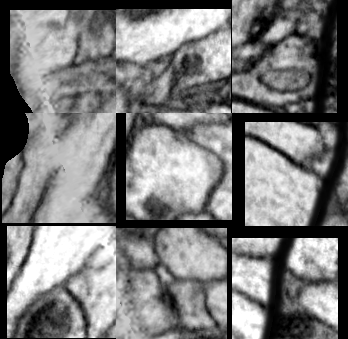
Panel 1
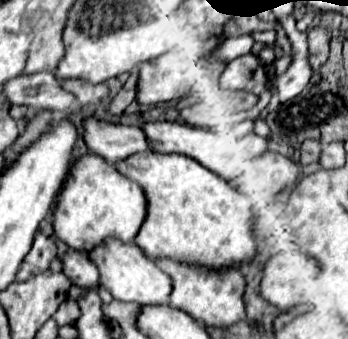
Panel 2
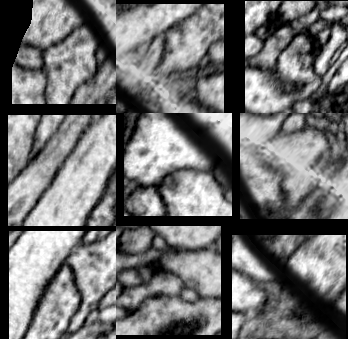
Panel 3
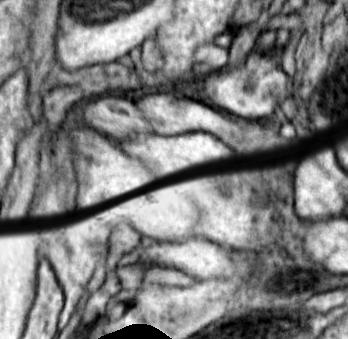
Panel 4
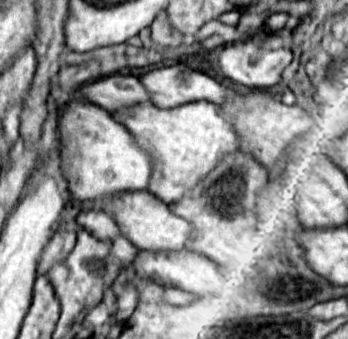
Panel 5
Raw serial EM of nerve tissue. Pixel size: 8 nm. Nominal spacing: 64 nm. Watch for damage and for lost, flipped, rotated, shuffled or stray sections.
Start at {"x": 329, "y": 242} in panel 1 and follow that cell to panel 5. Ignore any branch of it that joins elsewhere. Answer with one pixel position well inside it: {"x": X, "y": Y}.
{"x": 328, "y": 198}

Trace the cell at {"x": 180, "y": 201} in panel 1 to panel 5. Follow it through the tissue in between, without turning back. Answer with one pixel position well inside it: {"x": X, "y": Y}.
{"x": 98, "y": 156}

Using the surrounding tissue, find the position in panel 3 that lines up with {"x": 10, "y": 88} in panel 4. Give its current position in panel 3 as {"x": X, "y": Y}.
{"x": 81, "y": 36}

